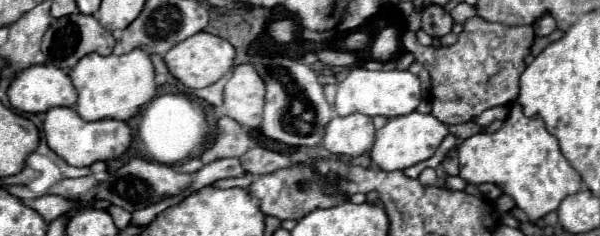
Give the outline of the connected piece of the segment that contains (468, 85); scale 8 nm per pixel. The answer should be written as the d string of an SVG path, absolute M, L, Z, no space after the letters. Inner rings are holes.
M471 17L463 25L457 43L451 47L419 45L413 31L401 35L401 45L431 73L431 114L441 123L453 125L473 121L491 107L515 103L519 93L519 75L525 71L523 59L529 55L533 39L535 33L531 25L503 27L501 23L487 23L485 19Z

